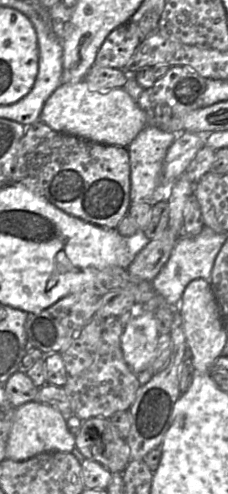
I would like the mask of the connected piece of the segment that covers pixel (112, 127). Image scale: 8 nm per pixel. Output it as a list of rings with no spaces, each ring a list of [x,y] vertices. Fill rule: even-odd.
[[[86,80],[61,84],[45,102],[40,120],[57,132],[126,148],[150,124],[148,113],[123,88],[100,91],[91,87]]]

